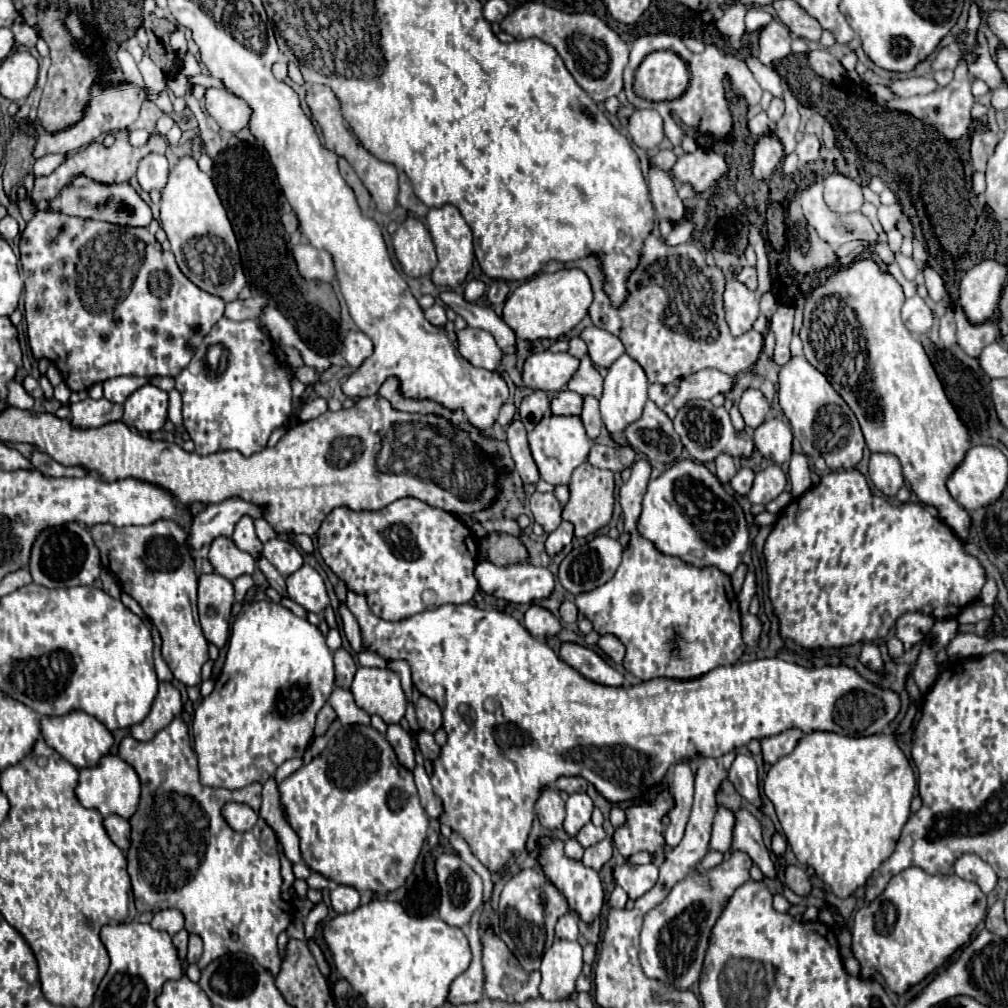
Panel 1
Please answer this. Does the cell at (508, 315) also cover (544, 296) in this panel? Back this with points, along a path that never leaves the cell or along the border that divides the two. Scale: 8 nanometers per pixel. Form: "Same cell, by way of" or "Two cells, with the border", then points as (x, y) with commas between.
Same cell, by way of (516, 319), (540, 315)

